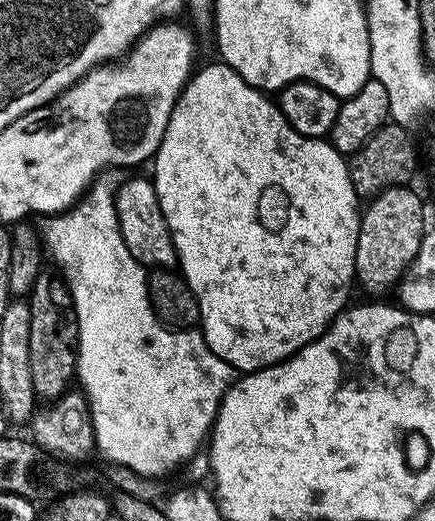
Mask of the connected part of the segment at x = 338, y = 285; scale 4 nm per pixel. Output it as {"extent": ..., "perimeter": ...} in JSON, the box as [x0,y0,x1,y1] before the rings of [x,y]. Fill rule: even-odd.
{"extent":[151,63,361,374],"perimeter":[[[216,63],[209,64],[206,68],[198,67],[190,76],[185,89],[181,91],[177,105],[171,110],[163,142],[151,161],[151,179],[157,191],[159,206],[163,210],[163,218],[167,218],[167,226],[173,235],[179,271],[199,302],[199,328],[204,335],[205,344],[211,346],[211,350],[215,350],[215,354],[219,354],[223,362],[227,362],[238,373],[244,374],[257,372],[260,368],[288,360],[303,346],[319,339],[329,329],[330,322],[345,311],[350,303],[349,287],[354,287],[357,275],[355,246],[359,238],[361,212],[359,197],[351,186],[346,157],[336,152],[328,139],[299,134],[299,130],[295,130],[291,122],[287,122],[287,118],[281,112],[280,103],[272,95],[248,84],[228,64]]]}

